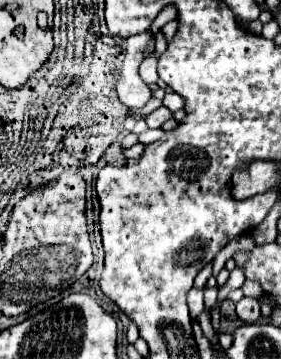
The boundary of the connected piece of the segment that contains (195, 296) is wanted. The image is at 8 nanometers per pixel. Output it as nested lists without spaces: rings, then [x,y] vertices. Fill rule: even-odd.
[[[190,289],[190,293],[188,293],[188,307],[190,307],[190,317],[192,319],[196,319],[200,313],[202,313],[202,309],[204,309],[204,301],[202,301],[202,291],[200,289]]]

